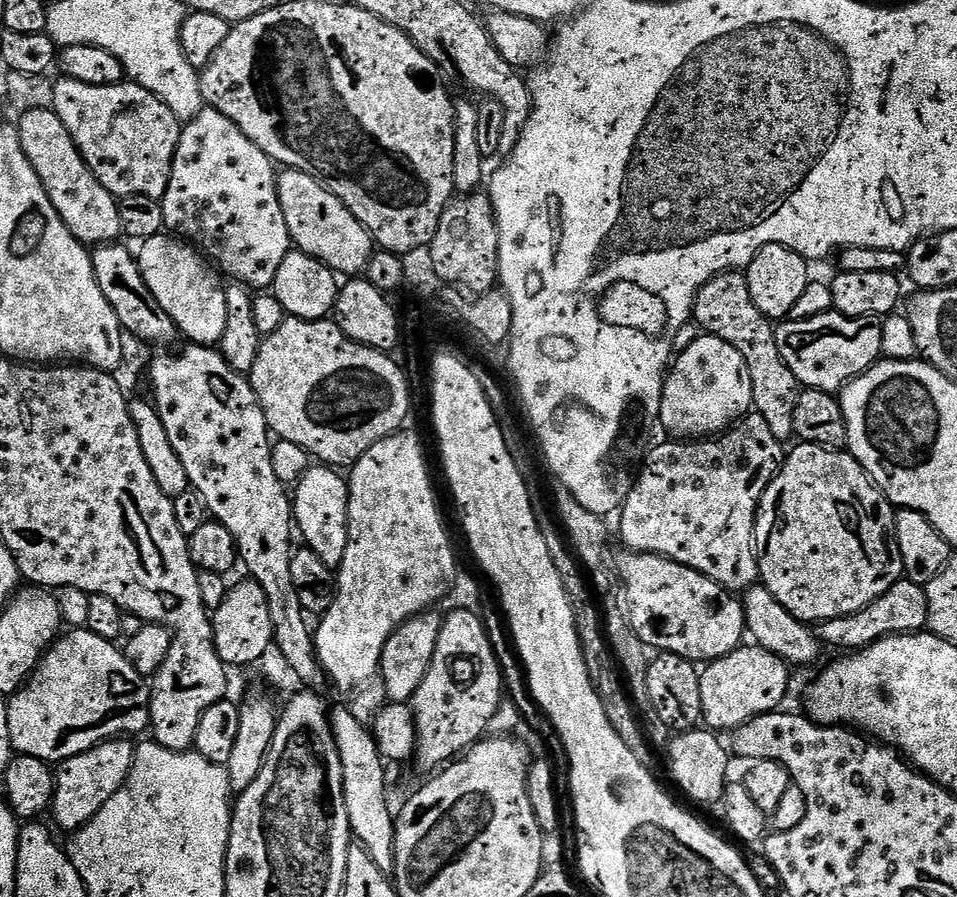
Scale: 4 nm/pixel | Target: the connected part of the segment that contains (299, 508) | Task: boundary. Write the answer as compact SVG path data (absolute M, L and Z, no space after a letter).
M312 466L308 473L294 485L292 500L294 524L298 529L303 543L326 566L333 570L339 569L342 558L346 558L348 545L348 515L350 514L350 494L347 479L337 469L331 466Z

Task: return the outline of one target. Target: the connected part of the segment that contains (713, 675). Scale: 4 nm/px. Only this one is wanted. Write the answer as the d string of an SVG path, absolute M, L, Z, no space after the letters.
M748 647L735 648L730 655L711 661L701 671L703 723L709 729L735 730L762 714L777 711L783 705L780 703L788 692L789 665L770 650Z

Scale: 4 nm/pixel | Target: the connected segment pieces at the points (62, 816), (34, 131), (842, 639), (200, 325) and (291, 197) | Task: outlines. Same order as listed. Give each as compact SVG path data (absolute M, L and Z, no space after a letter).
M113 738L97 744L95 748L86 750L69 760L59 761L56 773L56 794L52 798L51 815L56 815L55 827L67 834L75 834L85 828L118 794L120 787L128 781L132 773L132 763L136 761L136 748L128 738Z
M47 108L46 110L30 110L23 113L19 119L22 150L26 150L26 158L30 158L30 166L34 166L54 210L58 210L58 214L64 225L70 230L70 234L74 234L74 238L85 246L99 246L119 241L124 227L117 197L112 196L110 190L106 190L106 186L102 186L102 182L98 182L98 178L94 178L94 174L88 169L87 162L70 138L66 126L62 126L62 118L58 118L55 110Z
M902 578L881 600L864 611L837 620L823 621L819 628L819 639L827 647L829 644L832 648L844 648L840 650L859 650L868 648L879 640L885 640L888 636L905 636L907 632L922 632L928 628L928 593L925 585Z
M172 234L143 241L138 248L138 259L150 294L170 314L179 335L194 344L219 345L226 330L226 284L221 273L193 245Z
M284 170L279 173L276 189L290 230L293 245L299 251L321 260L333 272L356 278L367 269L374 255L372 235L354 218L354 214L336 197L331 187L323 188L321 181L307 170Z

